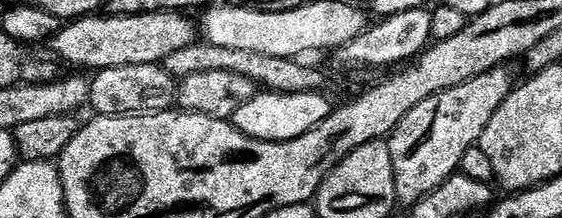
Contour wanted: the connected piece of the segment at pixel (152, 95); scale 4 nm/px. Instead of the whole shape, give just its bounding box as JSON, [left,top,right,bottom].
[88,63,178,117]

